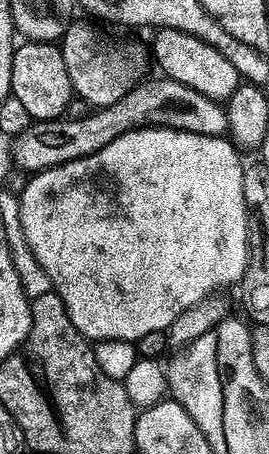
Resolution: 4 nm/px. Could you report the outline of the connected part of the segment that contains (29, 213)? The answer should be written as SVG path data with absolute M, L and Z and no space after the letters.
M151 126L119 136L91 156L64 162L62 166L52 166L50 170L38 170L28 179L20 196L19 220L23 220L23 236L27 236L27 244L35 260L39 260L43 272L51 276L52 293L63 300L63 308L67 316L71 316L71 324L75 324L84 338L97 342L123 340L136 344L140 338L147 336L147 332L168 331L169 325L179 315L187 312L196 302L202 302L204 298L220 291L217 290L220 286L228 282L240 283L249 263L251 237L251 219L243 200L245 166L240 157L242 155L228 137L212 138L182 130L169 130L165 126Z

